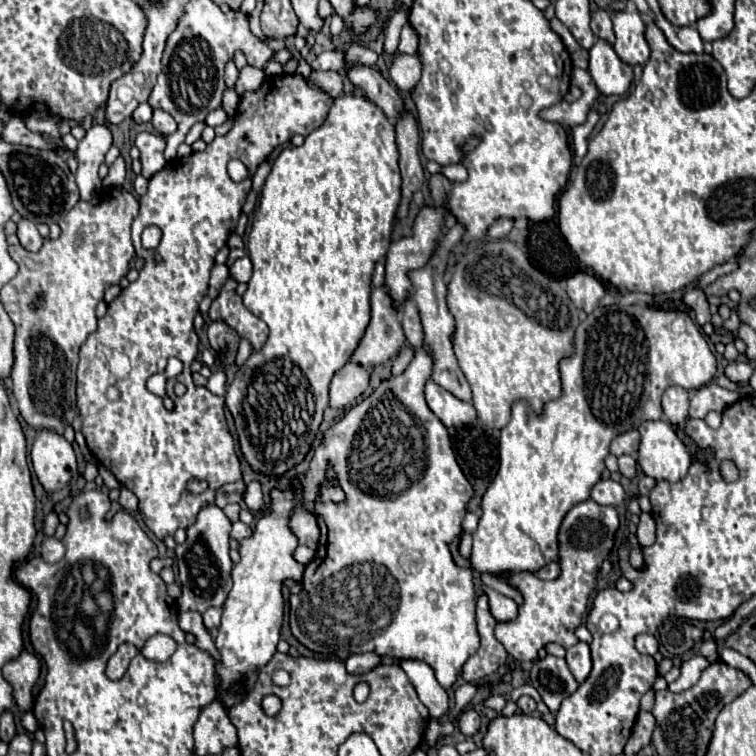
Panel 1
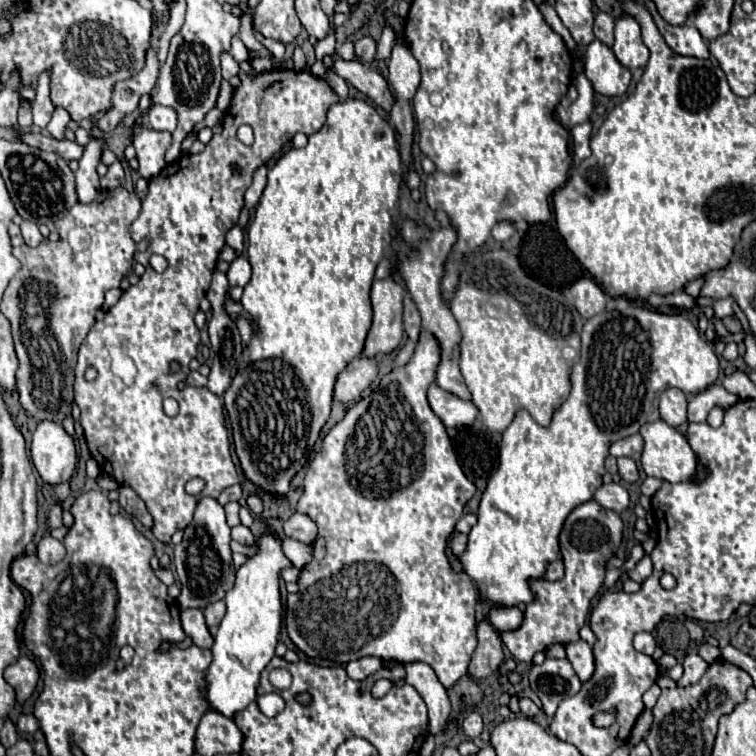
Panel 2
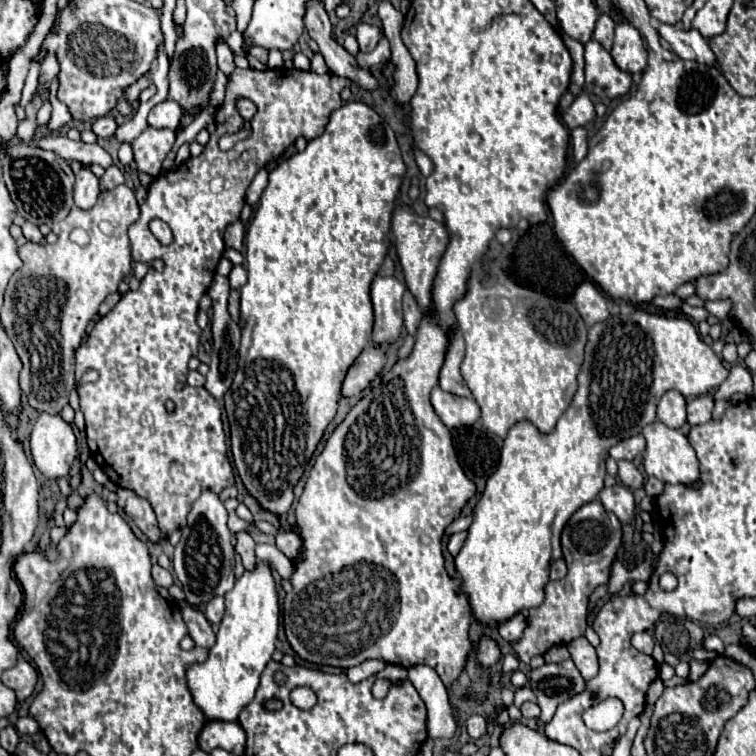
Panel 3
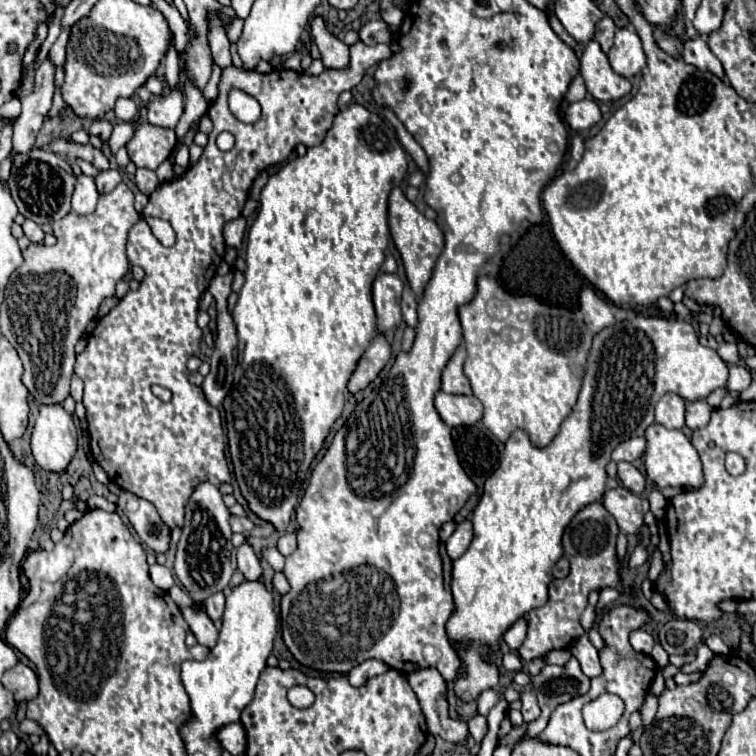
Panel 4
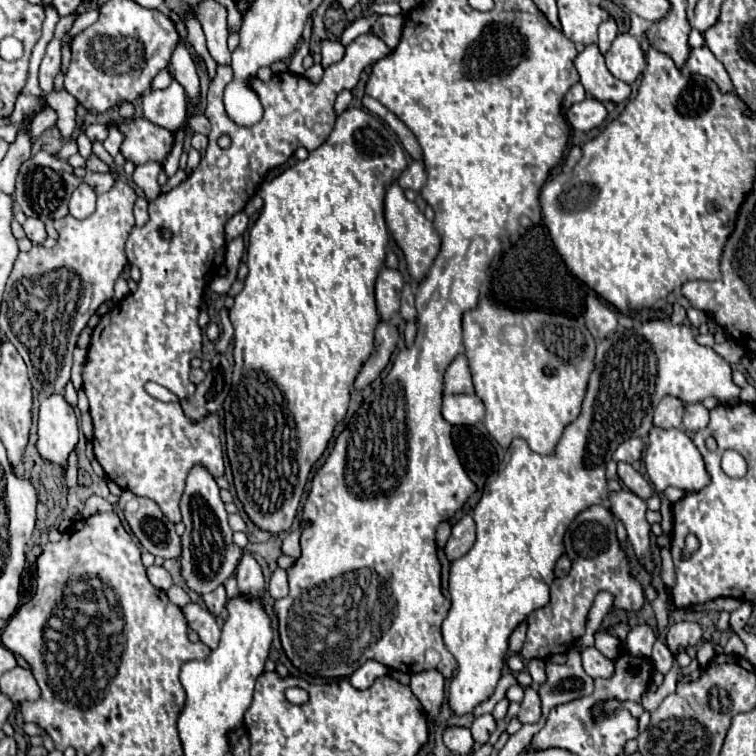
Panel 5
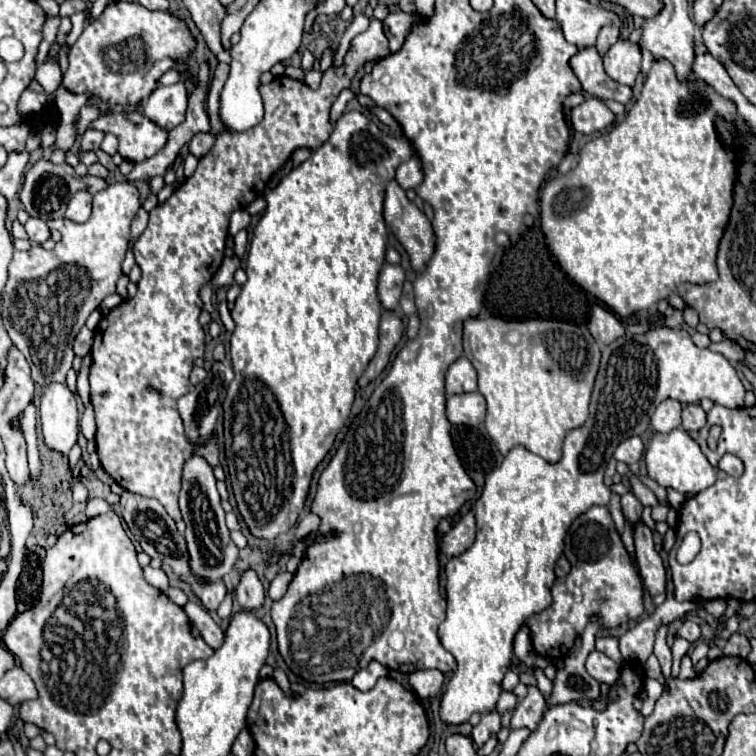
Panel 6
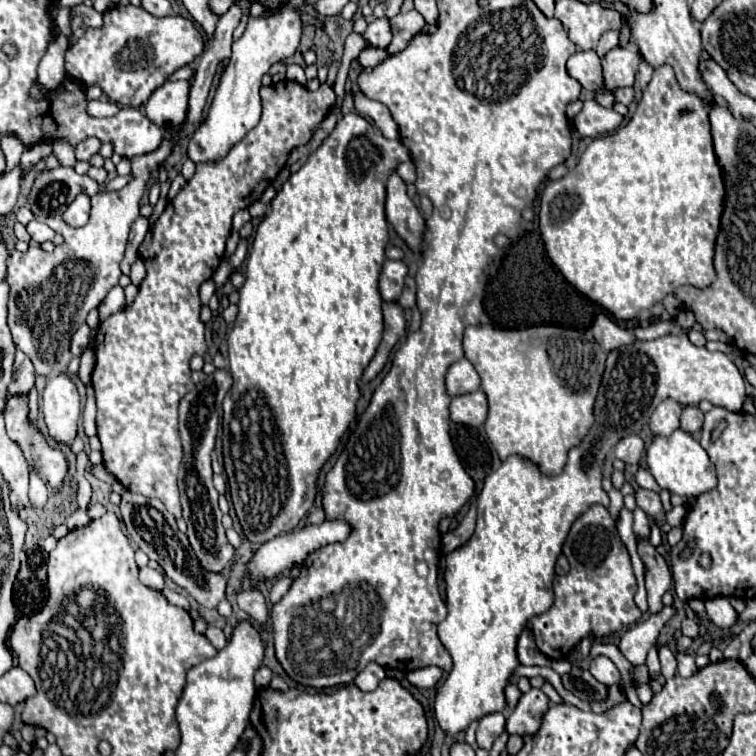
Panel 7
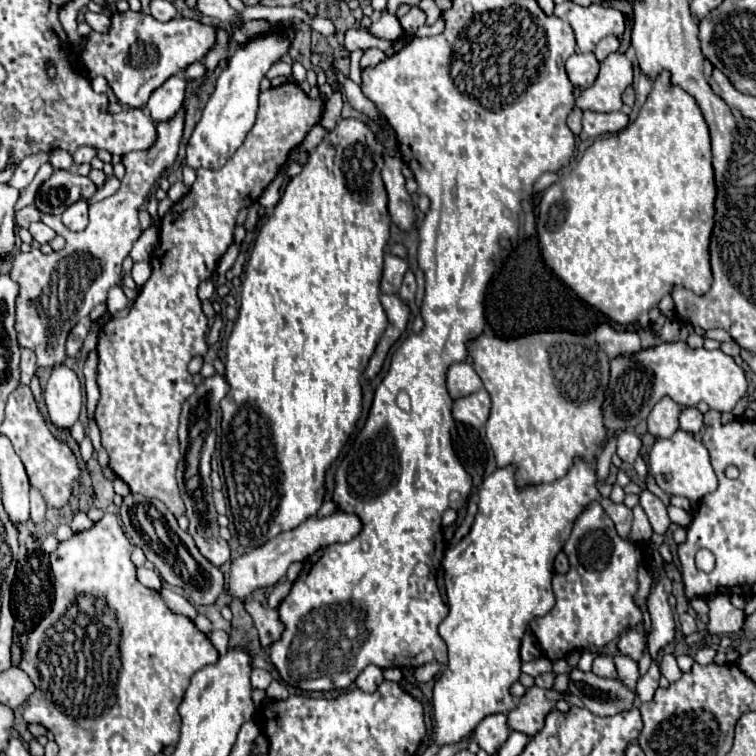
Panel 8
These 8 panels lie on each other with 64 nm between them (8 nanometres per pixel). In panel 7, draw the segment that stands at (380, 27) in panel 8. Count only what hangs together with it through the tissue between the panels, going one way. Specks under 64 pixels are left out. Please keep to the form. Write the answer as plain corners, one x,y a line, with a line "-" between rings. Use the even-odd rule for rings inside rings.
378,18
374,20
372,24
368,24
366,32
362,34
368,48
380,48
380,50
386,50
390,40
392,40
392,34
390,34
390,24
388,24
388,18

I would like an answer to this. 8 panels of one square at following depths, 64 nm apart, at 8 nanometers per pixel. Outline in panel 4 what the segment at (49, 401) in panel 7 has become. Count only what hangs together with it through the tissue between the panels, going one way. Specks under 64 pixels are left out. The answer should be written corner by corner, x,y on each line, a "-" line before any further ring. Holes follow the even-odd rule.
60,404
40,406
32,432
32,454
46,472
64,474
77,450
77,429

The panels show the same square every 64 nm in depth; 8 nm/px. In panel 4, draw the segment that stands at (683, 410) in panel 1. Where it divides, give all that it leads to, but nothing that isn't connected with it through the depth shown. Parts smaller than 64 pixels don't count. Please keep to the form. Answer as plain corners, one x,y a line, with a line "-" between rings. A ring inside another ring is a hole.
672,392
664,394
656,404
656,422
680,430
684,426
684,400

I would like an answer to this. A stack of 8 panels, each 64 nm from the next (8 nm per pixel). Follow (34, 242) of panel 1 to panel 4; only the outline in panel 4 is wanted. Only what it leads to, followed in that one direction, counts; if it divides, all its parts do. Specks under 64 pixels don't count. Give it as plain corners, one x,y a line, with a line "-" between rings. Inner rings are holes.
26,220
22,224
22,228
24,228
24,234
30,238
30,242
44,242
44,232
42,232
42,228
36,222

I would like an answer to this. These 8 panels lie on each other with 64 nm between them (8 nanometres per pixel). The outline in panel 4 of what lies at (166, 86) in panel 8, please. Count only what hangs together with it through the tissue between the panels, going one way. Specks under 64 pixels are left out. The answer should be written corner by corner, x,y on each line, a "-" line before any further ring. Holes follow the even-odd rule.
170,40
170,46
166,50
164,68
166,68
166,80
170,84
176,84
176,78
178,78
178,52
174,48
174,40
-
172,90
170,96
160,98
160,96
150,96
148,100
148,122
154,126
164,126
164,128
174,128
182,116
184,110
184,98
180,92

